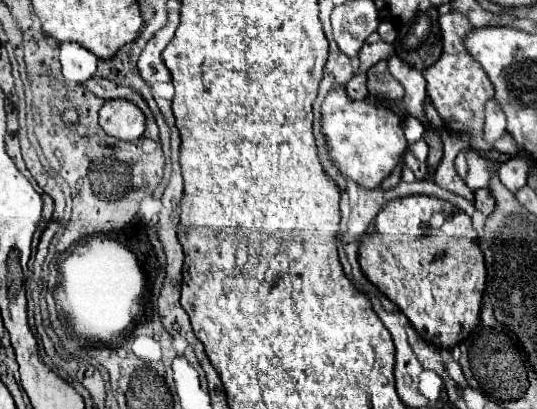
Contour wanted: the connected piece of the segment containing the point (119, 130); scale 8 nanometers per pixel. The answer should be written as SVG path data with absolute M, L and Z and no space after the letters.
M107 100L99 110L99 124L101 128L119 140L133 142L139 140L145 132L145 114L129 100Z

